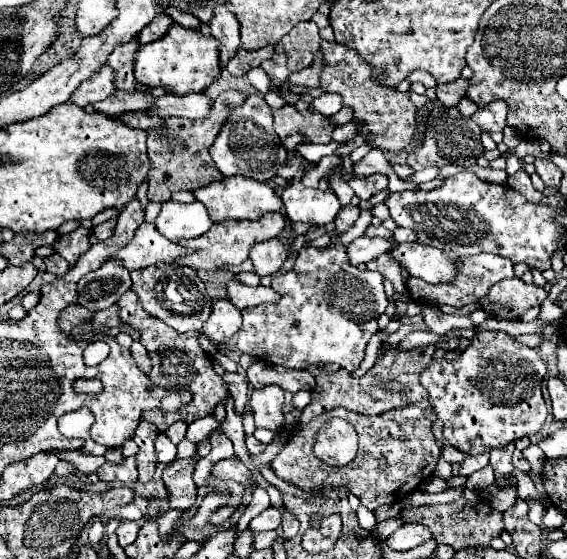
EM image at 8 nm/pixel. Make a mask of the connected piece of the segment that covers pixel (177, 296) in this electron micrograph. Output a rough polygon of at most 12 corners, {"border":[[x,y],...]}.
{"border":[[173,263],[131,271],[149,315],[199,331],[213,301],[197,273]]}

